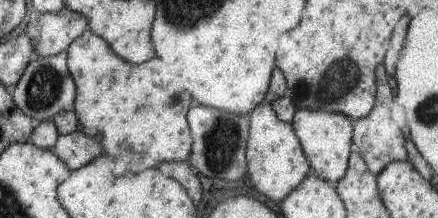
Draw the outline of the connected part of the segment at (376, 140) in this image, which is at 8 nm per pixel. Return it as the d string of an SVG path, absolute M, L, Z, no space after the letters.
M382 65L380 71L375 73L377 81L377 92L380 92L380 101L376 101L376 109L371 109L372 113L367 116L361 117L354 121L355 124L355 145L354 148L367 162L373 174L378 175L395 161L407 160L407 149L404 149L404 137L400 133L400 129L396 127L396 123L392 123L390 117L390 105L392 105L392 87L388 85L388 75Z

